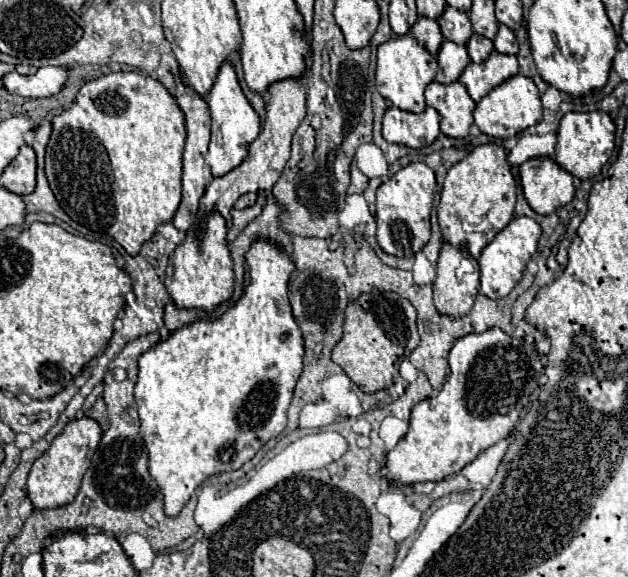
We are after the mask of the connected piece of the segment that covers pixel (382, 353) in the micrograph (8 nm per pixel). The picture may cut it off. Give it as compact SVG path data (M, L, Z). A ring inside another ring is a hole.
M368 292L346 308L344 336L332 350L332 360L346 372L346 376L366 394L386 390L394 384L398 364L412 354L420 344L416 330L414 306L394 292Z

